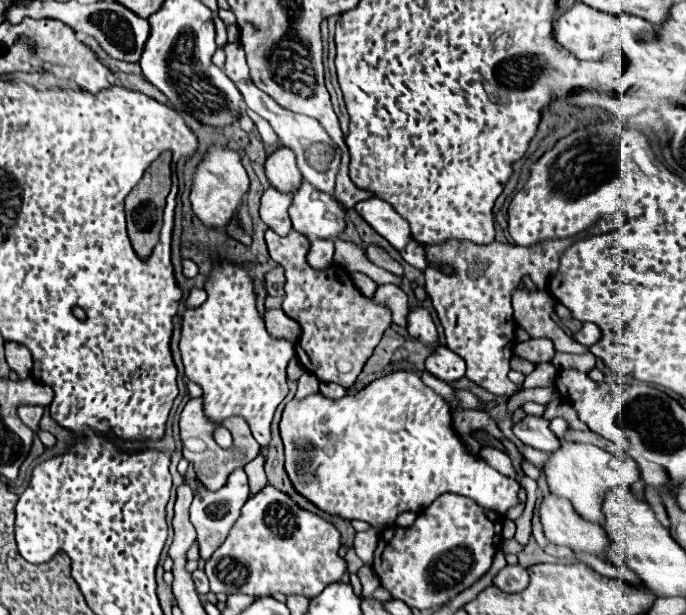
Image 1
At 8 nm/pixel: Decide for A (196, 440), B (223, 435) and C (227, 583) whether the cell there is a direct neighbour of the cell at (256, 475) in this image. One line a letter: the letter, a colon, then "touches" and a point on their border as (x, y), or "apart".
A: touches (253, 459)
B: apart
C: touches (259, 491)

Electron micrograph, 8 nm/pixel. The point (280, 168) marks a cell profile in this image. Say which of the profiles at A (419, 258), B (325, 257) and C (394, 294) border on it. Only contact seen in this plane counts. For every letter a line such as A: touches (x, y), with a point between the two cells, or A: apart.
A: apart
B: apart
C: apart

